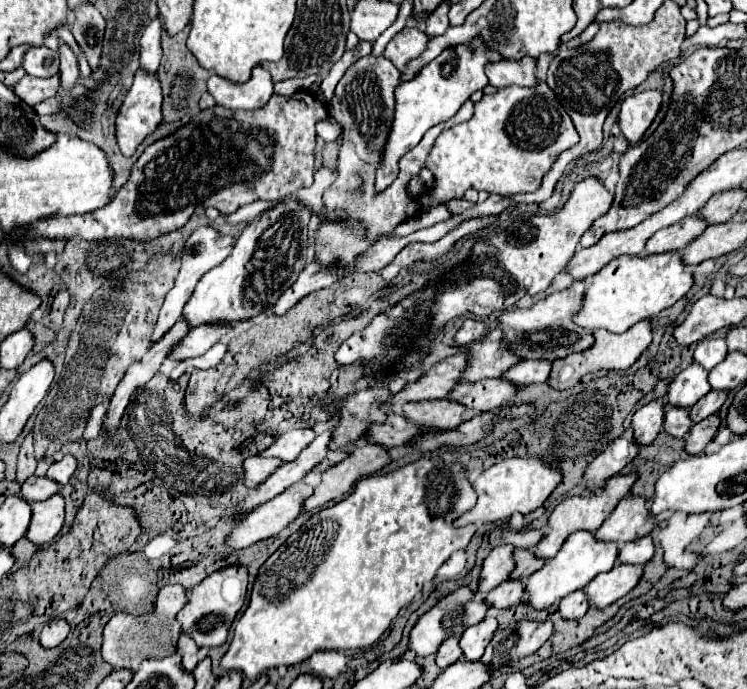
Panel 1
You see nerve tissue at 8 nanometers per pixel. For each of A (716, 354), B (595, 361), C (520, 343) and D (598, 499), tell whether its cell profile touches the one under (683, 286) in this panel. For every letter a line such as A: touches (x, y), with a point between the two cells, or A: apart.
A: apart
B: touches (625, 330)
C: touches (577, 310)
D: apart

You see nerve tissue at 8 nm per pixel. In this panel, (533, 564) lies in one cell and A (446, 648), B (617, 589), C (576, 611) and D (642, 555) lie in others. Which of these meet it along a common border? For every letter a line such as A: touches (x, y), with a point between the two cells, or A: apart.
A: apart
B: apart
C: apart
D: apart

